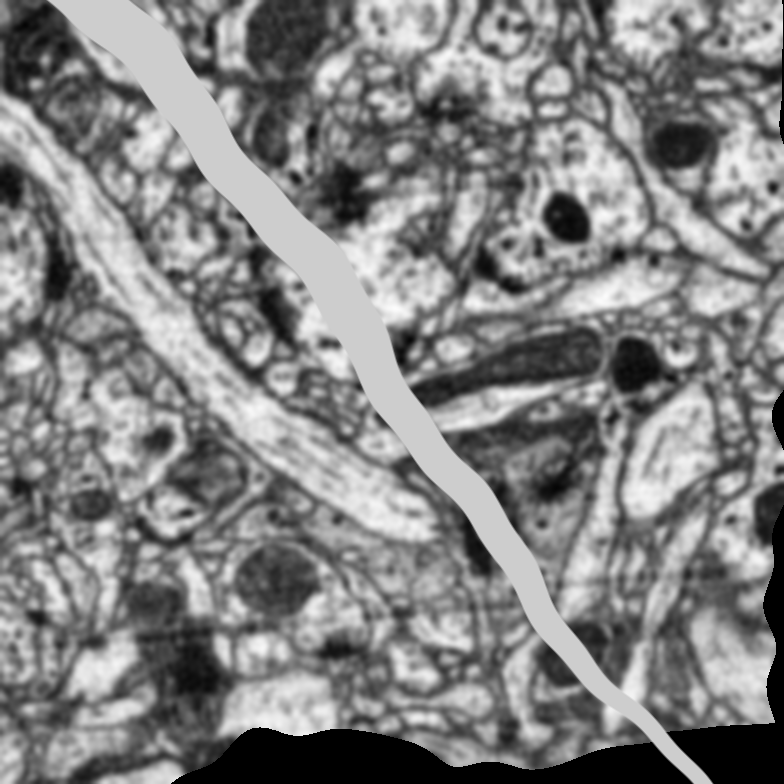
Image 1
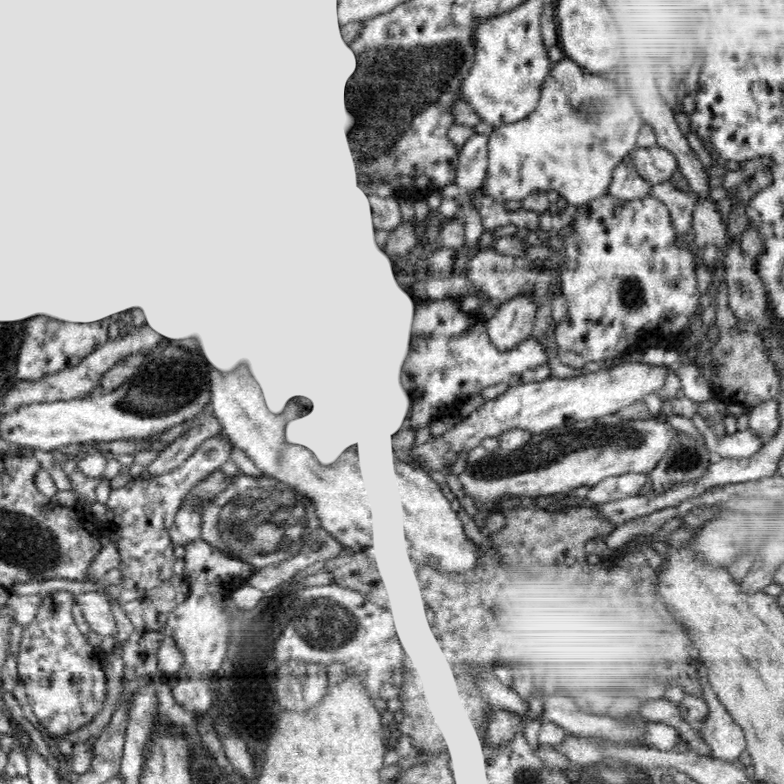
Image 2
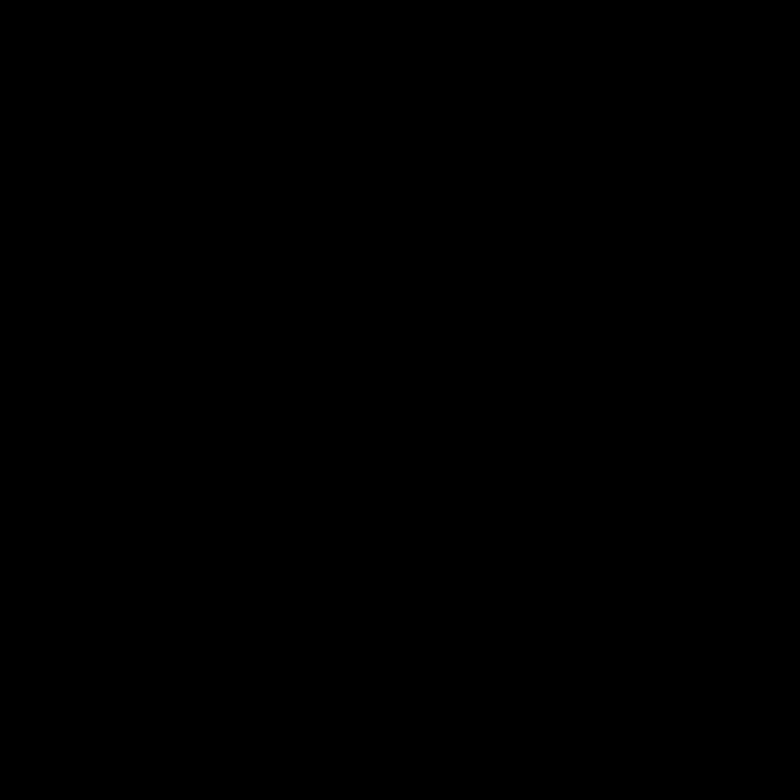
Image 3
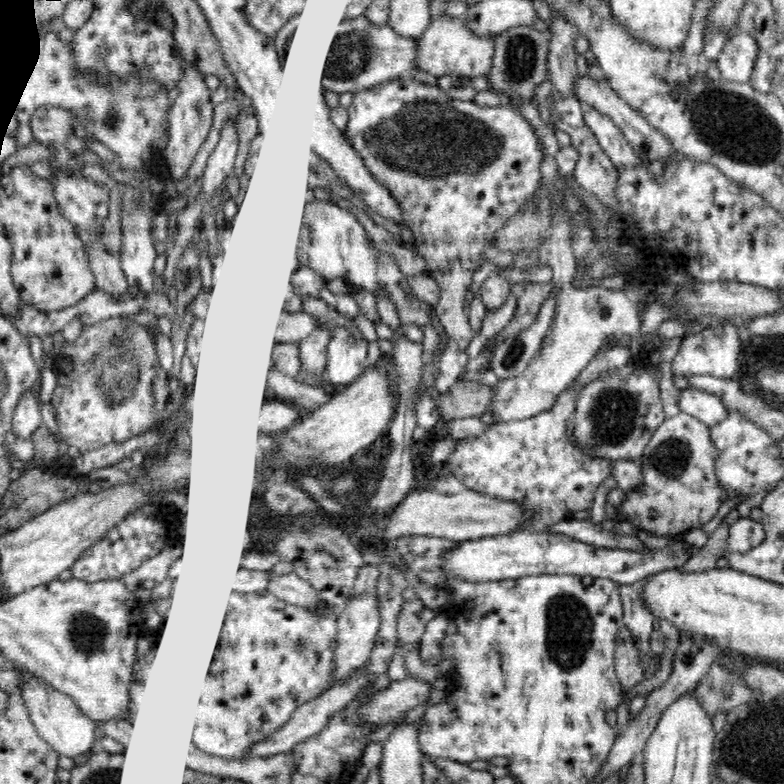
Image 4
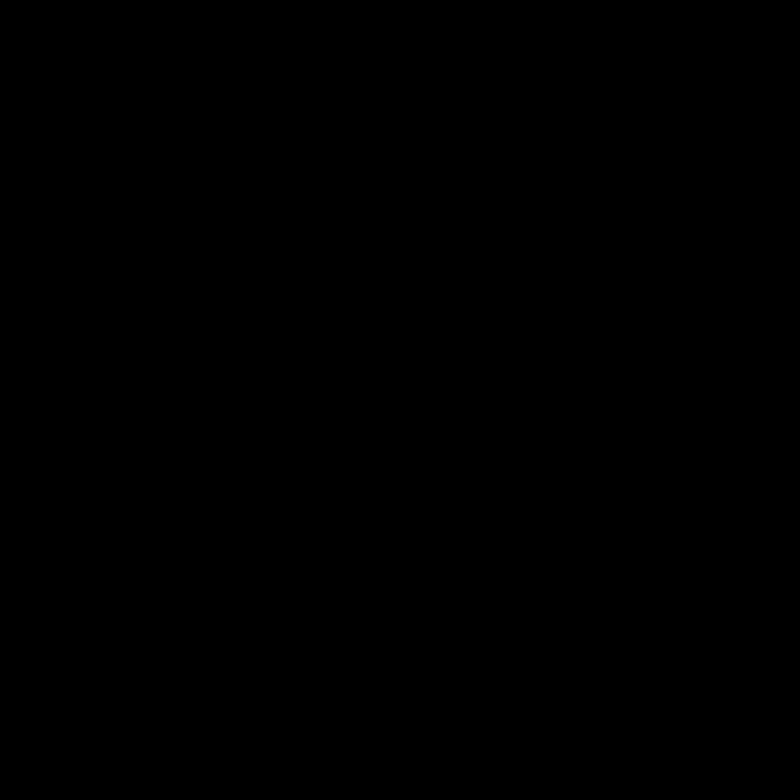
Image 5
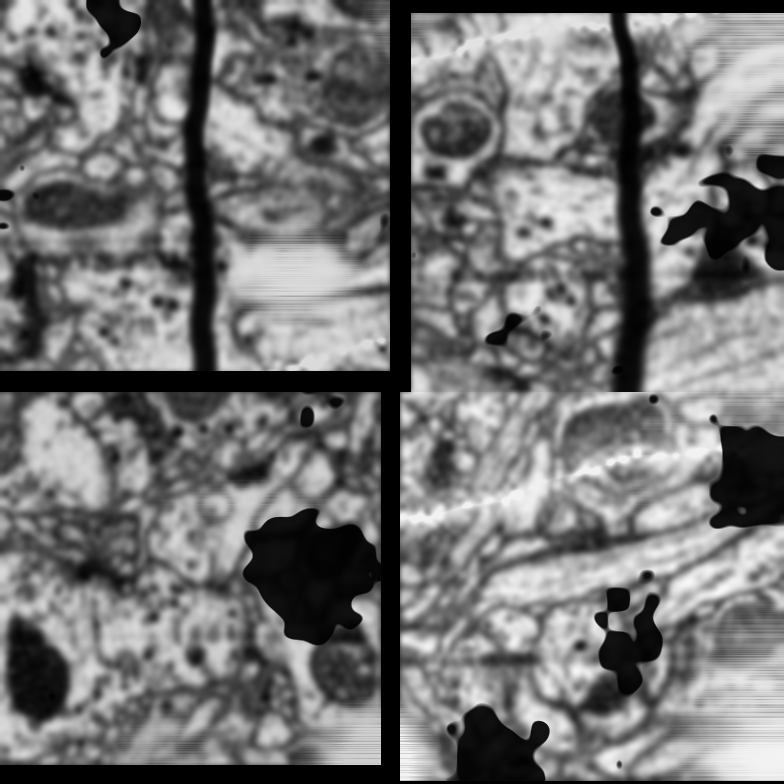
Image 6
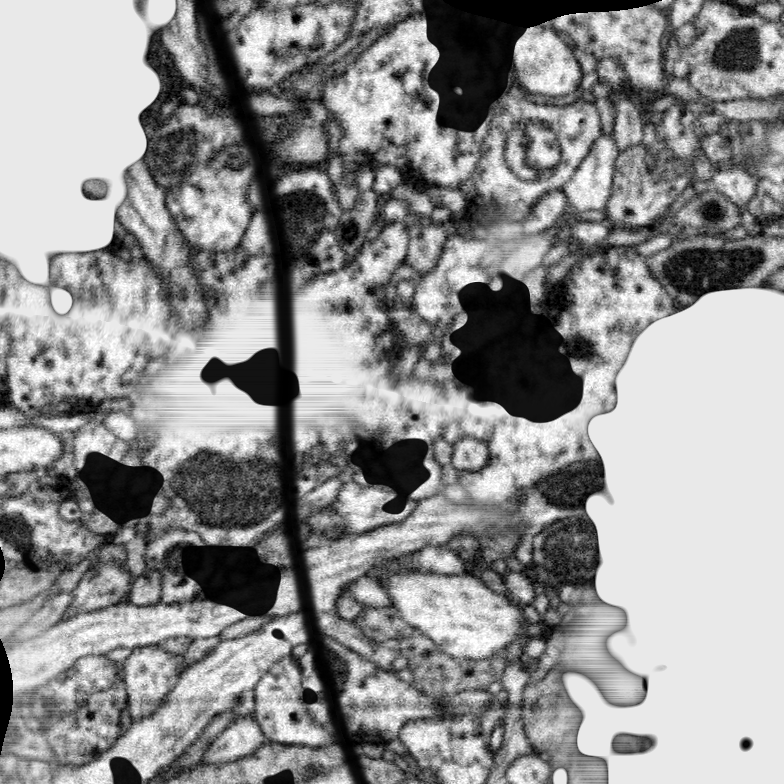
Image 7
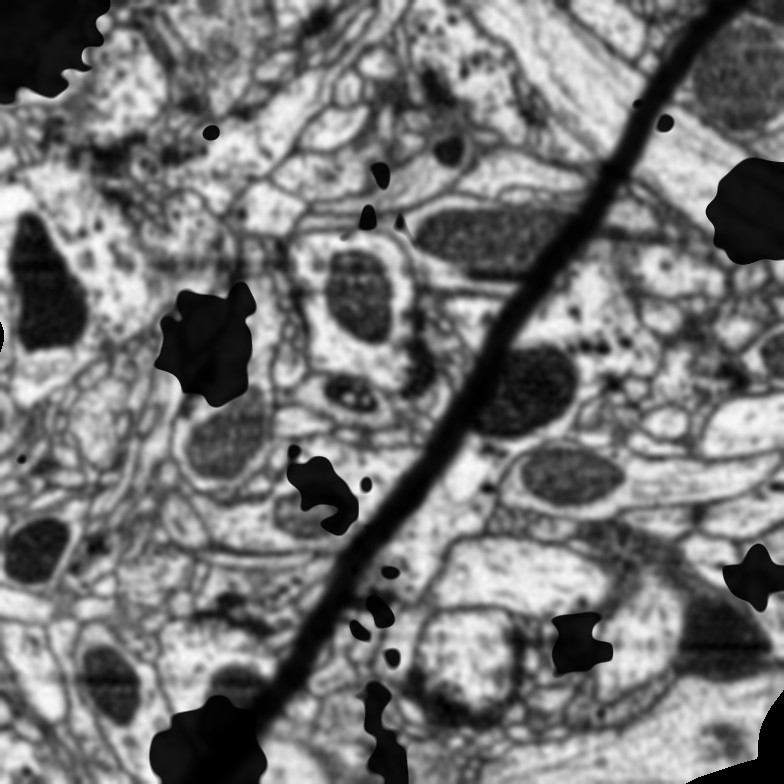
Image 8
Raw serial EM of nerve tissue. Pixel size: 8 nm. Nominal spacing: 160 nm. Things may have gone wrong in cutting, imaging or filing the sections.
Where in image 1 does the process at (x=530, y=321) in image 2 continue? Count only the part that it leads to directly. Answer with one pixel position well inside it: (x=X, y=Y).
(x=467, y=213)

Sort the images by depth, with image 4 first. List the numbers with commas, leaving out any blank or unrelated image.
4, 8, 6, 7, 1, 2

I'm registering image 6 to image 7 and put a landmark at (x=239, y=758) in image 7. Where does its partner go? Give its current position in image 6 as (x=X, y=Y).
(x=646, y=719)

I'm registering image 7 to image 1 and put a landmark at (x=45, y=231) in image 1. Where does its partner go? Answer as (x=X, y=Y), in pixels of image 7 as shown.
(x=124, y=291)

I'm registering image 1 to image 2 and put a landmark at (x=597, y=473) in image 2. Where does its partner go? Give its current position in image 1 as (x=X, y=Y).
(x=553, y=390)

